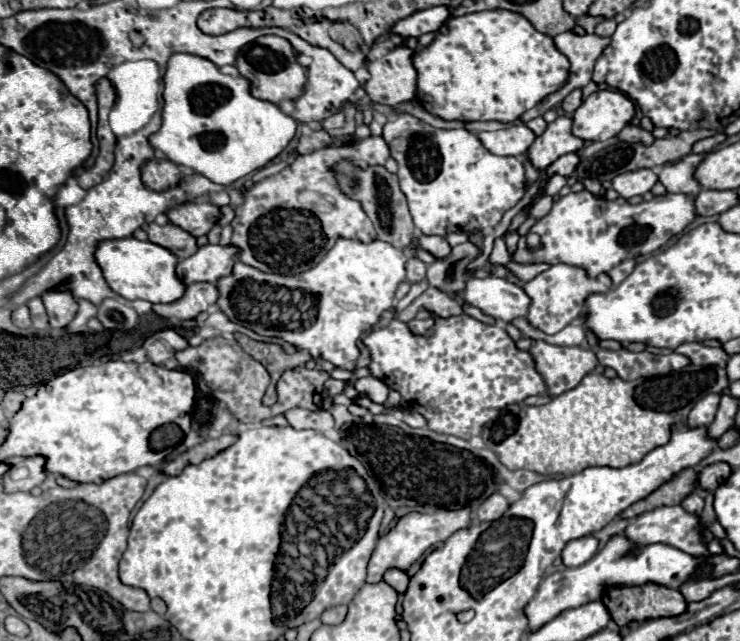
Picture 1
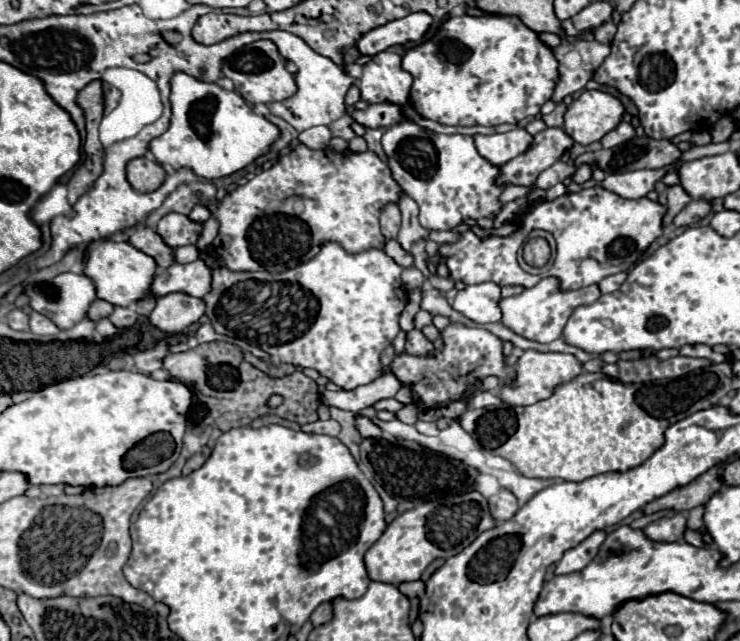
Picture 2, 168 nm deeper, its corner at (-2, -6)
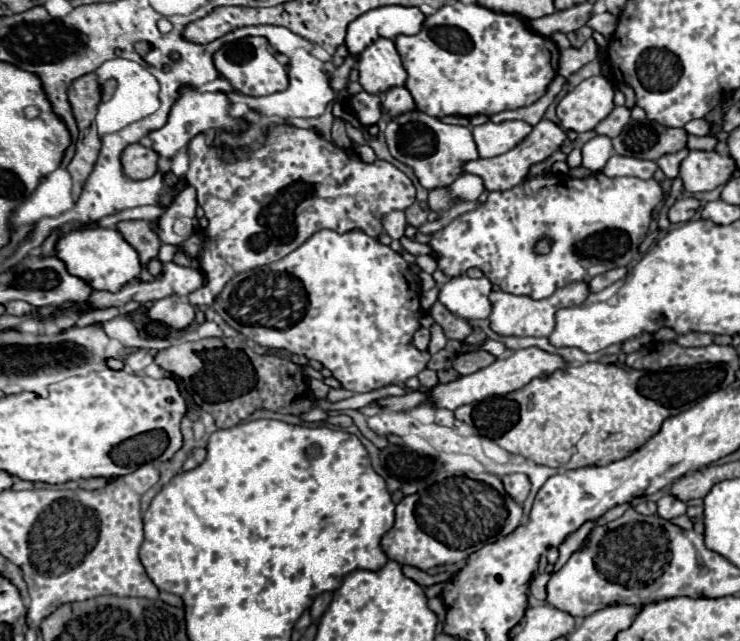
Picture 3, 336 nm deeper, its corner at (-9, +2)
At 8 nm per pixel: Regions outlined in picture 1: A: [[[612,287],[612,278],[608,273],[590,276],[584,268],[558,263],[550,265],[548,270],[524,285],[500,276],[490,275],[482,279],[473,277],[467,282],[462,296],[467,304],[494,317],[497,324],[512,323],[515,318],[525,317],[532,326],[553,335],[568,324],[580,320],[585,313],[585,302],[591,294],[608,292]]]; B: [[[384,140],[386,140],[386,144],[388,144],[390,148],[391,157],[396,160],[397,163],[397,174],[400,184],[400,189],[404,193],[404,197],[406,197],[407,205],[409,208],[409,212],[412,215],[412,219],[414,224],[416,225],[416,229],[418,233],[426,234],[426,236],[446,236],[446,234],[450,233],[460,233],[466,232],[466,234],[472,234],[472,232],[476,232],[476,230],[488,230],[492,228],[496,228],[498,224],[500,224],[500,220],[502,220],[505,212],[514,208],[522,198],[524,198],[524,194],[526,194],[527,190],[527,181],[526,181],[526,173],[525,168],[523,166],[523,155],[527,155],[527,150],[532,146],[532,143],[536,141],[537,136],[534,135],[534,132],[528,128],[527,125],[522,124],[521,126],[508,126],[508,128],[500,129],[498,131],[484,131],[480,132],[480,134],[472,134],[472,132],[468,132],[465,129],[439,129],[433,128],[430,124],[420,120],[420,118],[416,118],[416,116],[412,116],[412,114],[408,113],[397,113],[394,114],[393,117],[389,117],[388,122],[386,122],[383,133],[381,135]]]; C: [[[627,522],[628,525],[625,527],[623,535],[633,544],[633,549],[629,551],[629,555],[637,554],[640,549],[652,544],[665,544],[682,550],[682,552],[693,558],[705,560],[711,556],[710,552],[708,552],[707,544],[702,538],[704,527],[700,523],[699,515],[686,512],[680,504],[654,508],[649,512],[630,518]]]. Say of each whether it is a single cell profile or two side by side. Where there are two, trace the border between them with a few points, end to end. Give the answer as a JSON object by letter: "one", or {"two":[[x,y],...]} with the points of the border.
{"A":{"two":[[523,285],[523,290],[531,299],[525,316]]},"B":{"two":[[477,135],[479,141],[489,151],[498,155],[519,156],[521,158]]},"C":"one"}

